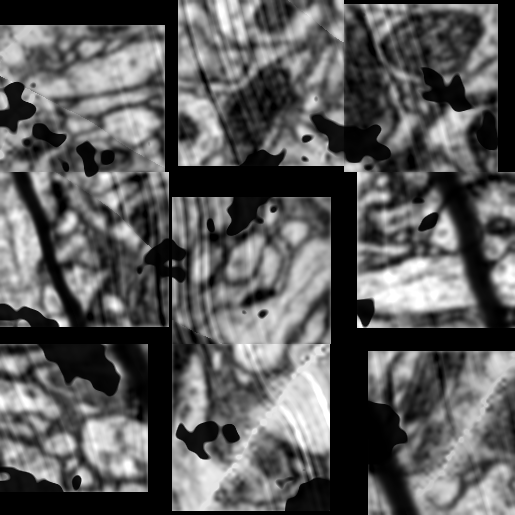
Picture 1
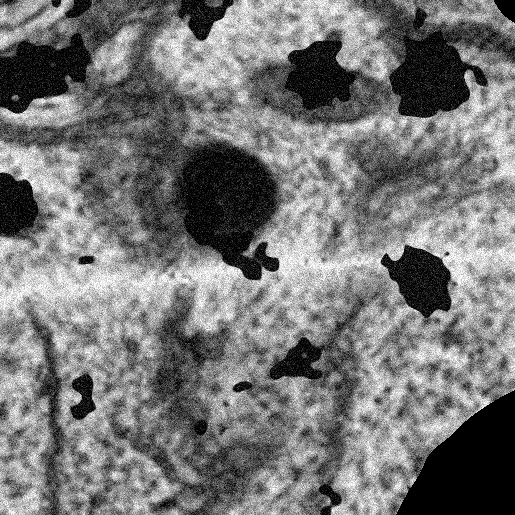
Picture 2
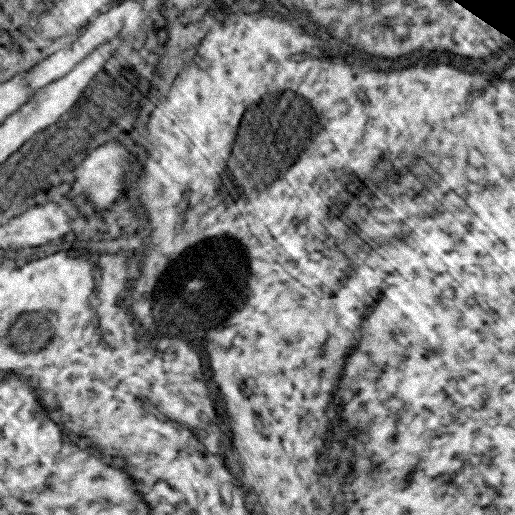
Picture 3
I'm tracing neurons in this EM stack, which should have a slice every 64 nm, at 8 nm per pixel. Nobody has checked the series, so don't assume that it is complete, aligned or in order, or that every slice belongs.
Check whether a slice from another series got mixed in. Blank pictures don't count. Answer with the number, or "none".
1

